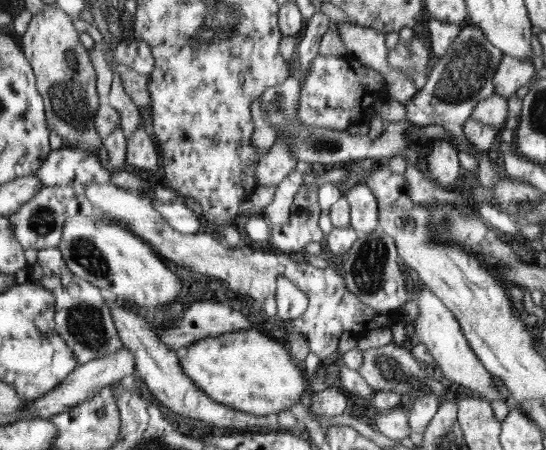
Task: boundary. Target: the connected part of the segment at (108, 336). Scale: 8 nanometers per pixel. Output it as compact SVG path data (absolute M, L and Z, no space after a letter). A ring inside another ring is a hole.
M58 247L38 250L37 261L27 267L26 282L35 283L37 287L43 287L55 295L55 325L58 334L73 350L78 365L123 349L125 341L115 327L110 308L99 292L100 287L95 287L95 284L76 277L66 267L62 254Z

